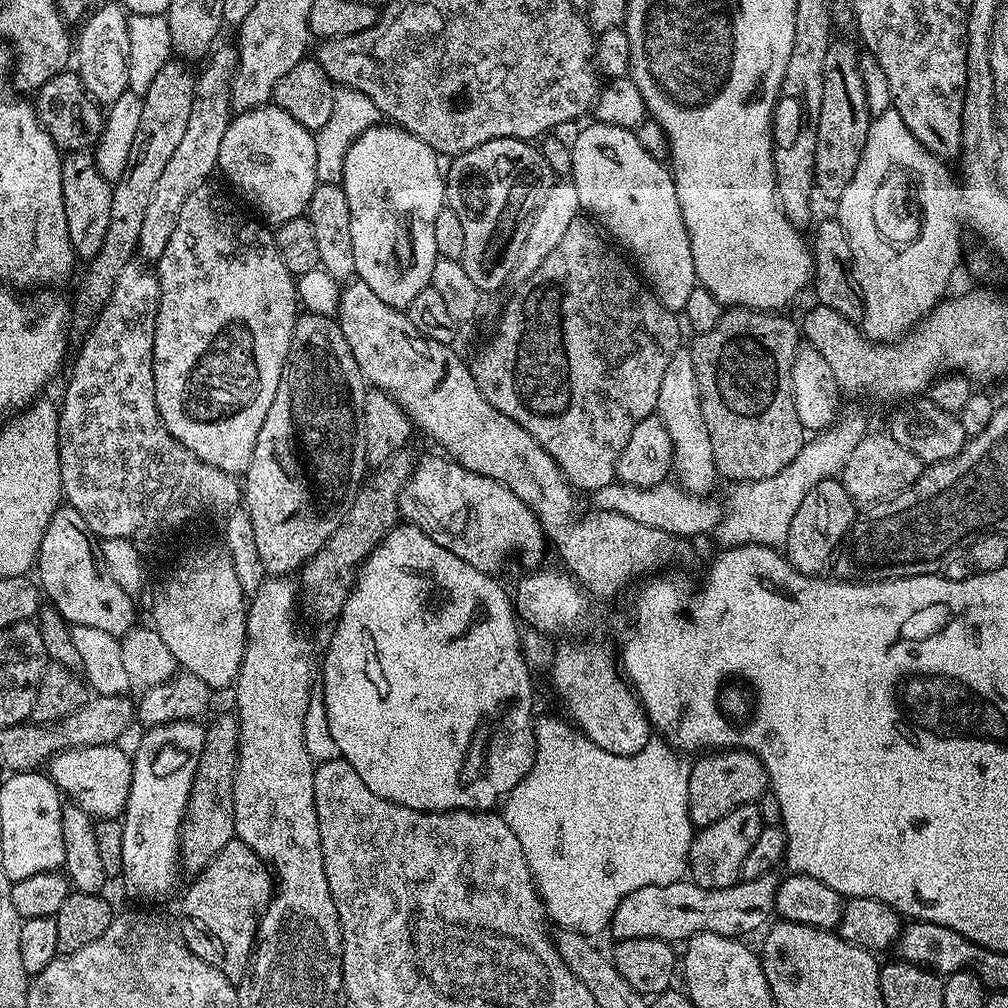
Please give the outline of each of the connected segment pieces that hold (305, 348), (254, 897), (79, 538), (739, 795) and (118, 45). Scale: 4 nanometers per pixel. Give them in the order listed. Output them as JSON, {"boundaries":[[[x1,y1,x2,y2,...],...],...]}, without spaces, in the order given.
{"boundaries":[[[304,310,296,317,296,329,290,338,290,350,284,359,282,366,282,378,278,390,274,394,274,402,270,402,270,410,266,413,266,422,262,422,262,430,258,430,258,442,254,442,254,454,250,458,250,466,242,473,242,504,248,513,250,522,254,526,254,546,258,546,258,558,261,569,268,576,287,577,288,572,295,573,303,569,304,565,312,559,318,550,342,526,354,498,358,494,360,485,366,479,366,446,364,445,364,393,366,384,363,374,354,360,354,354,350,354,350,346,342,334,339,323,333,317,314,314]],[[233,838,218,850,218,854,206,867,195,873,192,885,184,892,180,900,180,924,178,931,188,943,192,952,197,952,202,962,212,964,226,978,236,982,248,971,248,962,252,959,252,950,256,944,256,928,260,925,260,916,272,901,274,876,269,865,257,858,250,846,246,846,239,838]],[[67,506,56,509,44,531,35,571,40,571,39,587,47,603,72,626,94,626,117,638,124,636,137,623,133,597,128,595,102,567,98,559,98,540,86,526,82,514]],[[743,748,716,750,701,755,697,760,700,761,691,765,688,774,688,817,693,829,710,826,743,804,756,804,760,796,769,791,766,770,753,752]],[[119,3,116,4,104,4,100,9,97,7,83,21,84,29,81,30,80,36,78,32,78,39,74,44,74,71,88,95,101,106,111,106,122,93,129,91,129,13]]]}

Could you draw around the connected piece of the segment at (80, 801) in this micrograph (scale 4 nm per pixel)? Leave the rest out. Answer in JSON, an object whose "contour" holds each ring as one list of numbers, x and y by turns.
{"contour":[[119,743,103,744,102,746,86,746,85,748,68,748,64,752,57,752,46,765,47,775,52,777,57,788,71,803,81,808,87,816,96,820,115,820,123,817,124,807,130,794,132,781,132,762,129,753,120,749]]}

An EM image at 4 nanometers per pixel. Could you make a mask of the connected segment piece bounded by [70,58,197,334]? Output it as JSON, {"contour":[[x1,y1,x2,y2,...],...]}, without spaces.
{"contour":[[180,58,168,60,157,77,150,84,150,90,144,92,142,118,138,118,138,130,134,134,134,146,130,150,128,165,120,179,115,181,110,202,110,226,106,226,106,238,102,238,102,250,87,261,84,277,76,288,76,297,70,304,70,324,80,334,87,333,93,322,108,303,108,298,118,280,121,270,131,263,138,250,138,234,142,234,142,221,146,215,146,206,154,194,154,185,162,174,166,162,174,158,174,149,184,136,190,119,190,106,194,106,197,73,187,68]]}

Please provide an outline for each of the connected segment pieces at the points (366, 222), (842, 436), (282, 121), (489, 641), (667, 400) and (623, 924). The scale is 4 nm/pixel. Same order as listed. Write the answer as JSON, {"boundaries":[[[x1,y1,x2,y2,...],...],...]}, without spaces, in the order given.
{"boundaries":[[[387,127,368,128,352,143,344,159,342,187,346,194,346,202,350,206,350,238,352,239,352,249,354,250,356,276,362,282,366,282,366,286,370,286,370,290,374,290,374,294,378,294,378,298,382,298,382,302,404,310,407,309,410,302,414,302,414,298,418,298,418,294,422,294,424,288,429,287,432,283,432,271,438,259,436,247,434,246,434,218,438,218,438,210,446,207,444,194,445,177,442,175,442,164,440,168,439,162,441,163,441,161,438,159,438,153,430,146,426,146,426,142,422,142,422,138,410,134,405,128]],[[847,412,837,419,831,430,805,439,800,457,796,459,796,463,786,466,786,470,770,474,770,478,746,480,731,485,732,493,728,496,728,504,726,500,726,507,714,533,714,539,720,543,721,549,747,544,779,549,787,545,790,522,794,522,794,514,798,511,798,506,802,506,802,498,806,498,806,494,810,494,810,490,814,490,818,482,839,477,854,446,858,446,865,432,869,431,870,424,862,413]],[[269,102,259,108,249,108,241,111,239,114,233,115,231,119,229,119,228,129,222,138,222,150,220,151,220,163,218,168,221,173,224,171,225,178,261,212,259,215,263,217,269,225,279,226,282,222,290,222,290,218,298,218,307,213,308,203,318,183,316,178,316,137,313,133,307,132,300,122,294,122,294,118,290,118,290,114,286,114,286,110,276,107,275,103]],[[407,522,397,523,396,527,391,528,383,542,360,565,360,571,356,573,356,585,352,587,352,592,346,598,346,606,342,606,340,618,335,621,333,627,336,629,332,632,332,641,328,644,328,653,324,656,324,677,322,677,322,683,324,686,326,718,330,724,330,735,334,738,334,742,338,742,340,756,347,764,354,766,354,770,358,770,358,778,362,778,362,782,366,782,366,786,370,786,370,790,374,790,374,794,378,794,378,798,386,798,398,806,406,806,410,810,418,810,419,812,486,812,495,809,503,801,504,797,508,795,508,792,514,790,514,786,518,786,518,782,522,782,522,778,526,778,536,753,536,739,532,729,534,723,534,711,532,712,532,676,528,673,528,664,524,661,523,650,520,649,521,625,518,623,513,597,509,593,508,596,504,593,503,586,495,580,496,578,495,575,470,566,470,562,462,562,458,558,458,554,450,554,450,550,438,546,438,542,430,539,418,526]],[[687,347,677,348,674,358,666,366,662,386,658,390,656,412,666,426,666,434,672,439,672,472,685,492,704,498,718,481,714,450,710,446,710,434,706,430,706,418,702,418,702,406,698,394,698,374,694,374,694,358]],[[771,871,753,880,741,879,729,888,703,888,693,884,688,878,662,886,642,886,642,890,626,894,626,898,622,898,622,902,614,910,610,925,613,941,655,938,686,942,699,932,713,932,733,938,743,937,743,932,759,933,773,919,776,911,776,875,775,871]]]}

